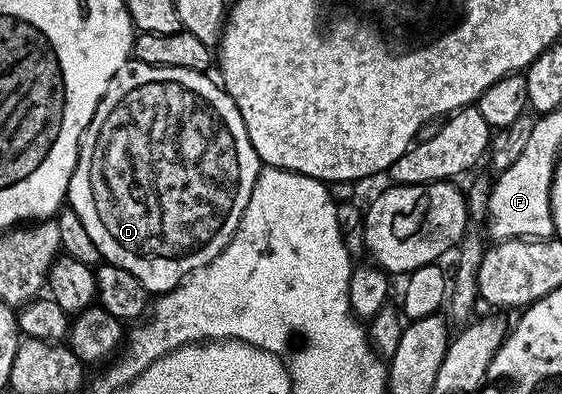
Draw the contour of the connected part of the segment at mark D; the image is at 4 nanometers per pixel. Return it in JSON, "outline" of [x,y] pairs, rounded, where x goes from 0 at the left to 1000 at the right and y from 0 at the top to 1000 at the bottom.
{"outline":[[[231,147],[219,165],[219,175],[212,175],[212,185],[198,195],[190,236],[183,236],[137,386],[137,416],[123,462],[121,523],[139,543],[141,561],[155,581],[155,594],[167,612],[181,660],[226,683],[226,693],[238,698],[265,744],[292,744],[311,734],[342,688],[368,675],[404,624],[407,604],[422,589],[425,561],[440,530],[440,510],[454,480],[457,444],[468,421],[440,348],[440,327],[418,256],[384,198],[379,203],[370,201],[372,195],[363,180],[262,165],[254,155]]]}

